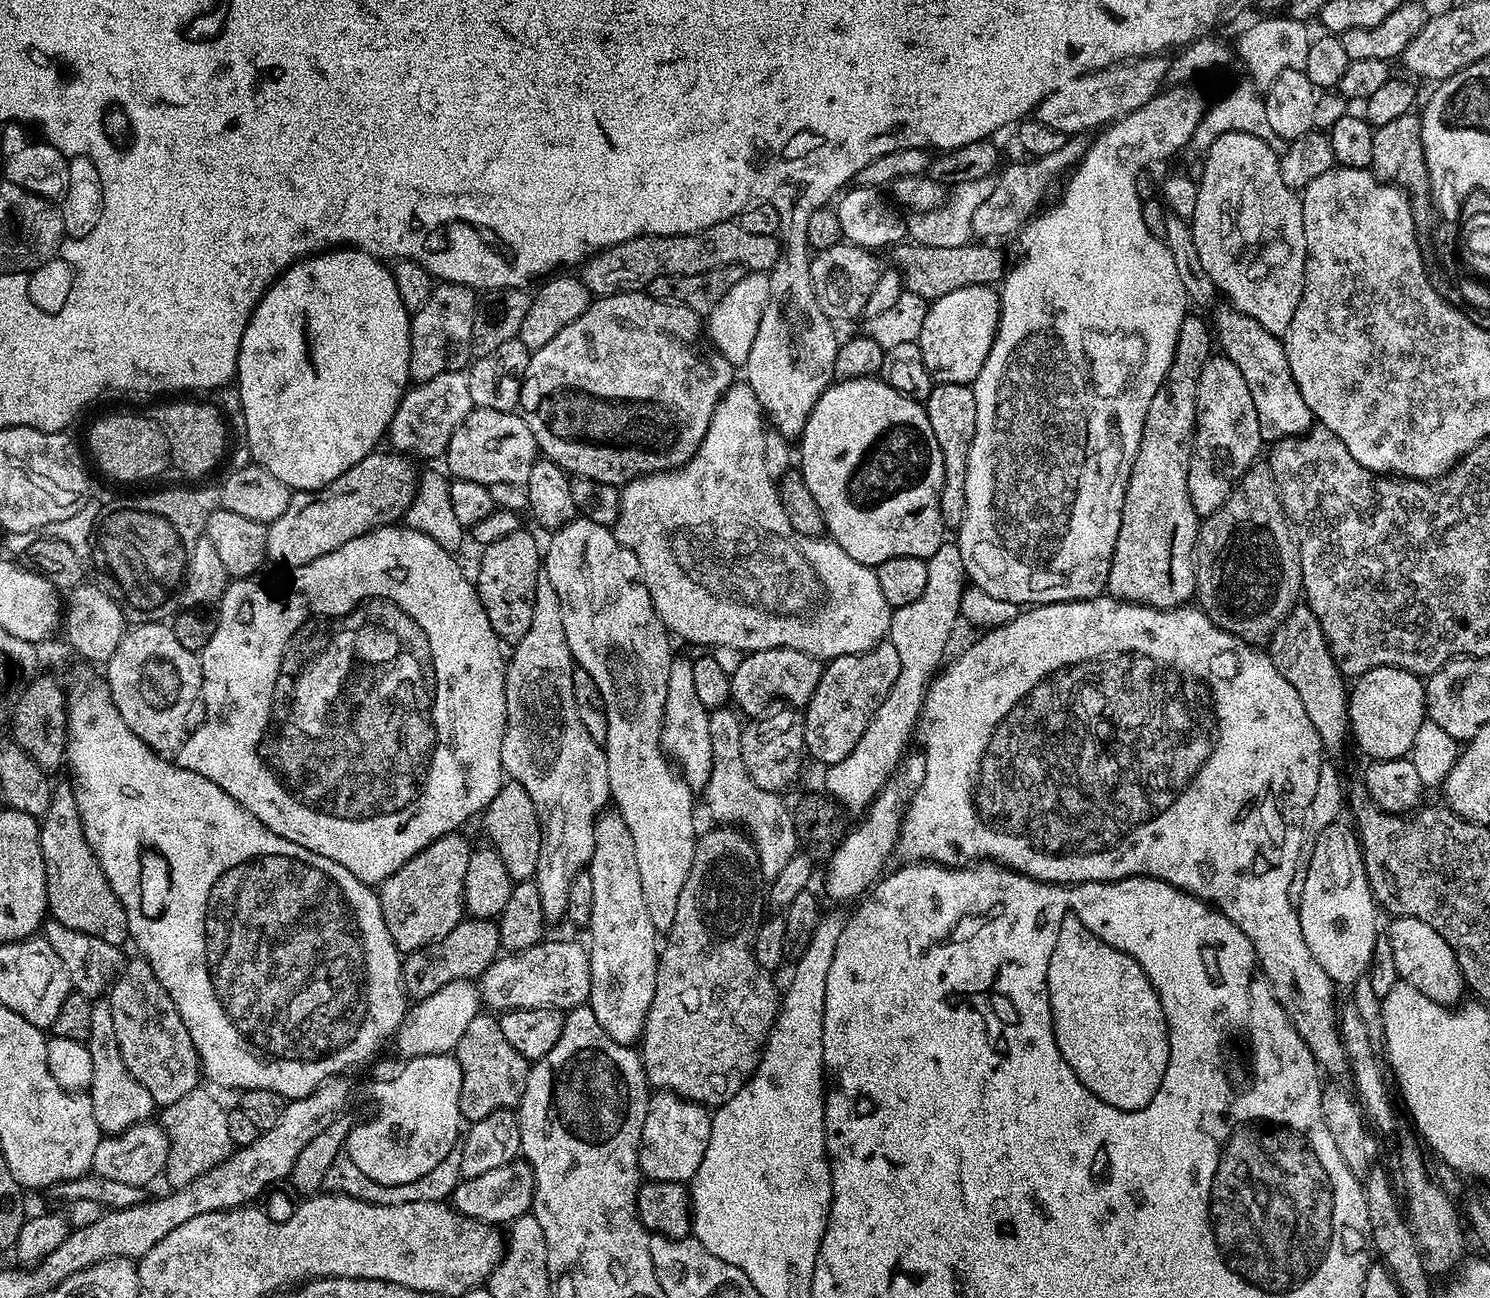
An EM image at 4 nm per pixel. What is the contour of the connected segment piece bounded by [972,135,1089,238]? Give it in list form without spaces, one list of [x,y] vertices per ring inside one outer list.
[[[1083,135],[1074,136],[1065,139],[1062,150],[1054,150],[1054,154],[1028,158],[1025,159],[1025,164],[1012,164],[1008,169],[1005,167],[995,177],[996,185],[990,198],[986,198],[986,202],[982,202],[978,210],[974,210],[973,237],[992,238],[988,236],[1008,236],[1011,232],[1012,235],[1019,233],[1021,227],[1041,211],[1040,199],[1055,186],[1056,179],[1058,184],[1069,169],[1080,163],[1088,145],[1089,141]]]

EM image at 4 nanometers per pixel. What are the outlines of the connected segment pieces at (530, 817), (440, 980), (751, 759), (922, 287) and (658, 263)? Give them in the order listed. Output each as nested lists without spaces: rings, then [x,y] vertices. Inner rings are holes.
[[[513,780],[501,784],[498,794],[494,794],[491,802],[484,807],[483,820],[484,832],[488,835],[487,843],[496,849],[502,862],[506,862],[510,878],[514,882],[533,879],[538,866],[538,854],[542,850],[542,830],[534,802],[530,802],[530,794],[526,794],[526,786]]]
[[[465,918],[458,926],[454,926],[454,930],[450,930],[450,934],[403,957],[402,982],[405,993],[413,1001],[418,1001],[422,998],[430,998],[430,994],[442,990],[446,982],[479,978],[496,961],[501,952],[500,925],[495,919]]]
[[[791,706],[780,707],[784,708],[776,708],[743,725],[742,762],[746,762],[750,778],[762,786],[762,790],[784,794],[800,776],[800,767],[806,761],[806,749],[803,715]]]
[[[901,242],[891,249],[891,262],[900,273],[903,287],[918,294],[923,300],[934,301],[950,290],[962,290],[962,286],[992,286],[1003,281],[1006,271],[1004,256],[988,242],[969,242],[962,246],[926,246],[915,242]]]
[[[730,219],[717,220],[714,226],[681,236],[634,236],[621,244],[611,244],[583,261],[578,275],[593,297],[599,298],[647,289],[654,278],[693,276],[731,264],[740,264],[749,272],[771,273],[781,260],[782,244],[776,236],[749,234]]]

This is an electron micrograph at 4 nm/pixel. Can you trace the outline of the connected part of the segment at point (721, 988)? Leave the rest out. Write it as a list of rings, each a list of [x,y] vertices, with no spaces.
[[[712,826],[708,833],[701,835],[696,841],[694,850],[694,862],[690,874],[686,878],[686,886],[682,886],[682,894],[678,894],[678,911],[674,913],[674,922],[669,926],[666,933],[668,945],[661,947],[658,952],[656,962],[656,985],[654,986],[654,1002],[650,1002],[650,1010],[646,1014],[644,1023],[644,1033],[640,1035],[638,1041],[638,1051],[640,1060],[644,1063],[644,1073],[648,1079],[649,1085],[653,1089],[662,1092],[673,1092],[675,1096],[682,1097],[683,1100],[690,1100],[694,1104],[702,1104],[709,1109],[715,1110],[721,1104],[726,1103],[742,1086],[752,1077],[756,1071],[760,1056],[764,1053],[764,1043],[768,1041],[770,1030],[774,1026],[776,1016],[780,1013],[781,993],[776,992],[772,985],[773,977],[765,972],[756,961],[756,955],[752,953],[752,941],[746,938],[747,934],[755,933],[760,926],[760,921],[765,915],[766,896],[762,891],[762,873],[756,846],[751,836],[747,832],[736,826]]]

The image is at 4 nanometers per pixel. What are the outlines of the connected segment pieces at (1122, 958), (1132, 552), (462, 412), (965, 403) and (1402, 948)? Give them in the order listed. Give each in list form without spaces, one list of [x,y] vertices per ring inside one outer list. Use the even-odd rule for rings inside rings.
[[[1068,915],[1062,922],[1046,970],[1048,997],[1052,1011],[1052,1029],[1062,1058],[1074,1074],[1102,1102],[1133,1112],[1144,1108],[1164,1085],[1170,1058],[1170,1038],[1160,994],[1140,961],[1123,948],[1110,946],[1077,916]]]
[[[1195,314],[1185,316],[1182,330],[1178,330],[1176,353],[1170,362],[1170,370],[1158,394],[1154,394],[1150,410],[1146,410],[1142,442],[1134,458],[1134,466],[1126,486],[1126,498],[1122,502],[1122,522],[1118,526],[1118,542],[1114,546],[1107,587],[1107,591],[1117,601],[1145,604],[1151,608],[1178,608],[1187,605],[1196,595],[1194,549],[1201,517],[1196,515],[1190,498],[1188,471],[1192,461],[1192,449],[1196,443],[1196,383],[1213,348],[1214,336],[1210,331],[1209,321],[1207,324],[1202,317]]]
[[[449,370],[438,374],[438,378],[413,383],[400,399],[398,410],[394,410],[394,418],[386,433],[387,443],[392,443],[389,445],[401,454],[443,457],[454,430],[462,426],[473,407],[470,382],[464,372]]]
[[[936,384],[928,399],[923,401],[924,413],[930,418],[934,438],[938,438],[938,450],[942,450],[944,481],[940,491],[940,513],[945,529],[959,530],[966,518],[966,470],[970,446],[974,442],[974,430],[978,422],[978,406],[967,384]]]
[[[1398,916],[1386,928],[1386,935],[1390,938],[1390,947],[1394,950],[1394,966],[1398,966],[1400,980],[1414,986],[1426,998],[1445,1006],[1456,1006],[1461,1003],[1460,995],[1466,992],[1464,975],[1460,972],[1458,958],[1454,950],[1434,930],[1434,926],[1426,926],[1426,922],[1418,922],[1418,918]],[[1457,1003],[1457,1004],[1456,1004]]]

